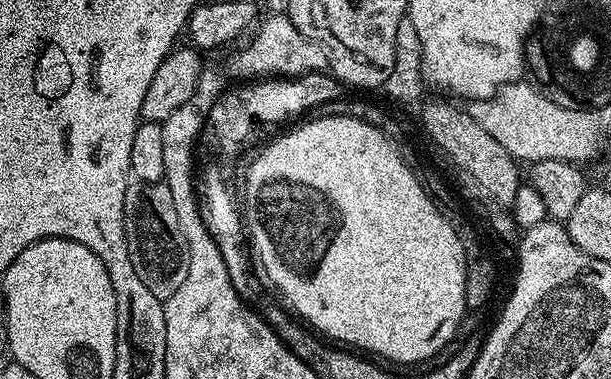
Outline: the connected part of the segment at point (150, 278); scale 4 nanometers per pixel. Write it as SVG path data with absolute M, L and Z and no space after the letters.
M163 181L130 182L125 189L123 217L127 253L131 253L131 265L135 265L139 281L143 281L143 285L147 285L147 289L151 289L151 293L155 293L157 299L169 299L171 293L175 293L175 289L183 285L189 264L189 248L185 246L185 236L181 233L181 218L175 213L171 189Z

